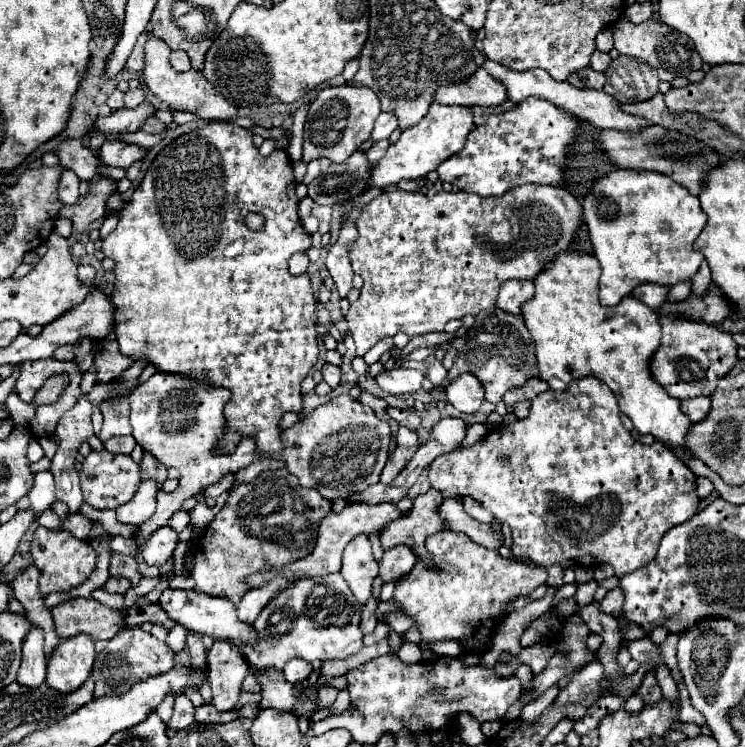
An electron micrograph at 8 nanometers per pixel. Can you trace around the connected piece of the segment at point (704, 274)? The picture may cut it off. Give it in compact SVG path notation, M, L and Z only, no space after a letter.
M704 261L702 265L700 265L700 269L698 269L698 273L694 275L694 279L692 279L692 295L706 295L708 293L708 287L710 287L710 267L708 267L708 263Z

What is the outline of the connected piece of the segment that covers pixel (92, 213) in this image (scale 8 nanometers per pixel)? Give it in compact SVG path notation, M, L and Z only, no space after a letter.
M100 177L96 183L92 183L90 195L86 195L76 205L64 205L60 209L60 217L70 219L76 233L88 231L90 223L98 221L104 215L104 205L106 205L106 199L112 193L112 185L114 185L114 179Z

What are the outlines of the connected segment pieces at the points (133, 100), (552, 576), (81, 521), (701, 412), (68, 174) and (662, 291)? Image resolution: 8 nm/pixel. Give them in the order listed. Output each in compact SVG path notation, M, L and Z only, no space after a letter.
M142 87L138 89L132 89L126 93L126 99L124 99L124 107L138 107L142 101L146 99L146 91Z
M560 565L546 567L546 571L548 571L546 585L548 585L548 587L556 587L556 589L560 589L560 587L564 585L564 581L562 581L562 567L560 567Z
M74 513L66 521L62 521L62 525L66 527L66 531L70 531L80 541L86 541L88 533L92 529L92 523L84 515L74 515Z
M696 397L682 401L682 413L688 415L692 423L700 423L702 419L706 419L708 411L710 411L710 397Z
M64 169L62 177L60 177L60 187L58 187L60 201L62 203L76 203L80 199L78 185L80 185L78 175L74 175L74 171L70 171L70 169Z
M644 283L644 285L636 287L632 295L634 295L636 299L640 299L642 303L646 303L648 307L652 307L654 311L658 311L660 305L666 301L668 289L662 287L662 285L656 285L656 283Z

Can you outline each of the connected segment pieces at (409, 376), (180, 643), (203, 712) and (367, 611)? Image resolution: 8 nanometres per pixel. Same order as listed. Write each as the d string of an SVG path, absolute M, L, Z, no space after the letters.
M400 367L400 369L390 369L390 371L384 369L374 379L382 391L386 391L390 395L400 395L400 393L414 393L414 391L422 389L424 375L416 369Z
M176 625L176 627L168 633L166 643L168 643L168 647L170 647L174 653L178 653L178 651L184 649L184 645L186 645L186 633L188 633L188 631L186 631L182 625Z
M202 705L196 709L196 721L198 723L214 723L214 725L222 725L234 719L244 717L244 709L240 711L228 711L228 713L220 713L214 705Z
M370 597L368 603L364 605L364 611L362 611L362 623L360 623L360 629L362 629L364 633L372 633L374 627L376 627L376 609L378 609L378 603L380 603L380 599Z

